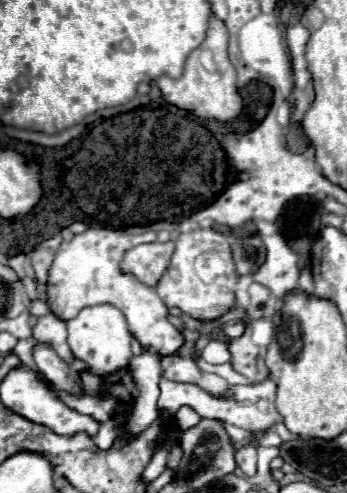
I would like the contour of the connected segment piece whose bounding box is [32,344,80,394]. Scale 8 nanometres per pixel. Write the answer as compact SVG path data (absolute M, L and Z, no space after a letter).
M36 344L32 348L34 362L38 370L60 390L66 390L68 394L80 394L80 388L72 382L68 374L68 364L54 352L52 346L48 344Z

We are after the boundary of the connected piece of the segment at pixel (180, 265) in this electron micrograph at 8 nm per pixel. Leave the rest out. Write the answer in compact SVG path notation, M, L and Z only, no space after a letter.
M196 228L178 236L172 262L158 282L156 292L168 308L178 306L184 314L200 320L212 320L232 308L236 282L238 274L226 236L214 228Z

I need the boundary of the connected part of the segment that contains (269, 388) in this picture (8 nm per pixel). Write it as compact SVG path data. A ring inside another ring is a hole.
M162 378L160 390L162 390L162 394L158 400L158 410L160 410L160 416L164 416L164 418L172 416L182 404L188 404L202 418L218 418L228 424L236 424L252 434L264 434L276 422L280 422L280 416L274 406L276 384L270 378L266 378L264 382L258 382L258 384L250 384L250 386L232 386L222 396L210 396L210 392L206 392L194 384L178 384L178 382L170 382L166 378Z

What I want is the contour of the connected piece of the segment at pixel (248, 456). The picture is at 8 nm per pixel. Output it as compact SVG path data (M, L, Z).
M246 444L246 446L238 448L238 452L236 452L236 462L238 462L238 468L240 468L246 476L254 476L254 474L256 474L256 446Z

